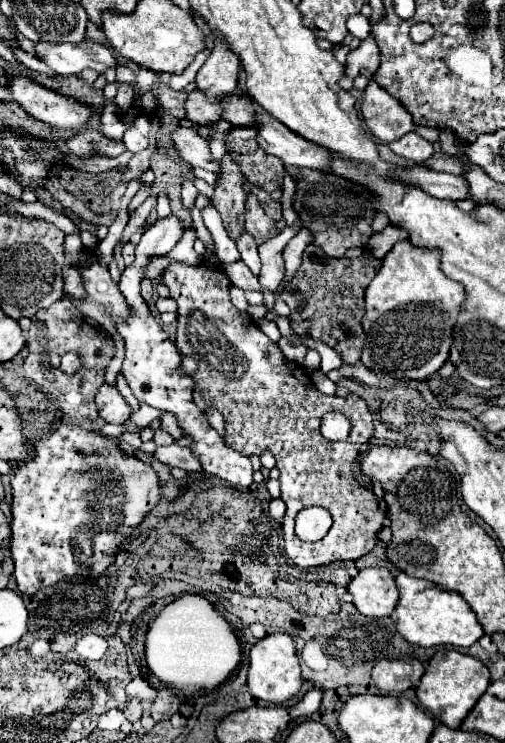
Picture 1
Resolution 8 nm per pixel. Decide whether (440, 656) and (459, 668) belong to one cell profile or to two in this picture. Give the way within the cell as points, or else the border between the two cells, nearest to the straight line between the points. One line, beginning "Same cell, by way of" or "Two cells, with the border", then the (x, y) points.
Same cell, by way of (446, 666)

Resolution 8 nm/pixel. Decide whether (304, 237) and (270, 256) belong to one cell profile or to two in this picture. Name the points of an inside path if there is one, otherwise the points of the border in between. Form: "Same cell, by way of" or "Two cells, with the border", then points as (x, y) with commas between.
Two cells, with the border (283, 283), (283, 279), (285, 276), (285, 262), (284, 257), (282, 256), (282, 252), (284, 252), (287, 243), (302, 228)

